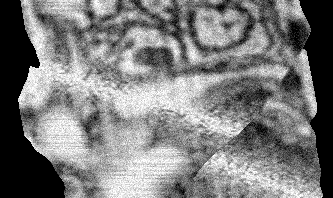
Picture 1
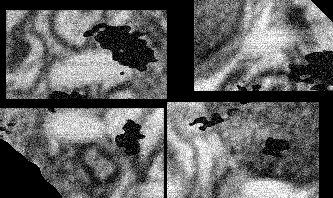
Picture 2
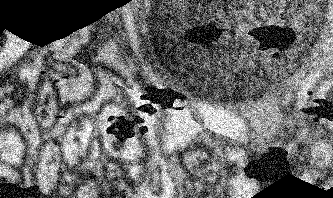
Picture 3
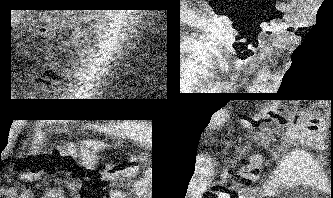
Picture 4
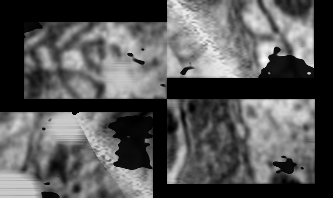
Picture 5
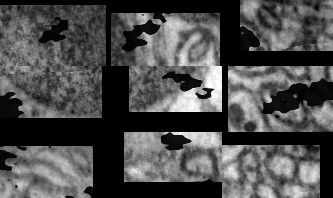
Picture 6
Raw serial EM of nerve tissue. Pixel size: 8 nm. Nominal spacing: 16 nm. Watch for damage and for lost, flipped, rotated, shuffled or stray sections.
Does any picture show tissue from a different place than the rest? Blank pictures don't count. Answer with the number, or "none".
5

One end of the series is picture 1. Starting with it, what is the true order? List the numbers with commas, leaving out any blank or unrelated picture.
1, 2, 4, 6, 3

